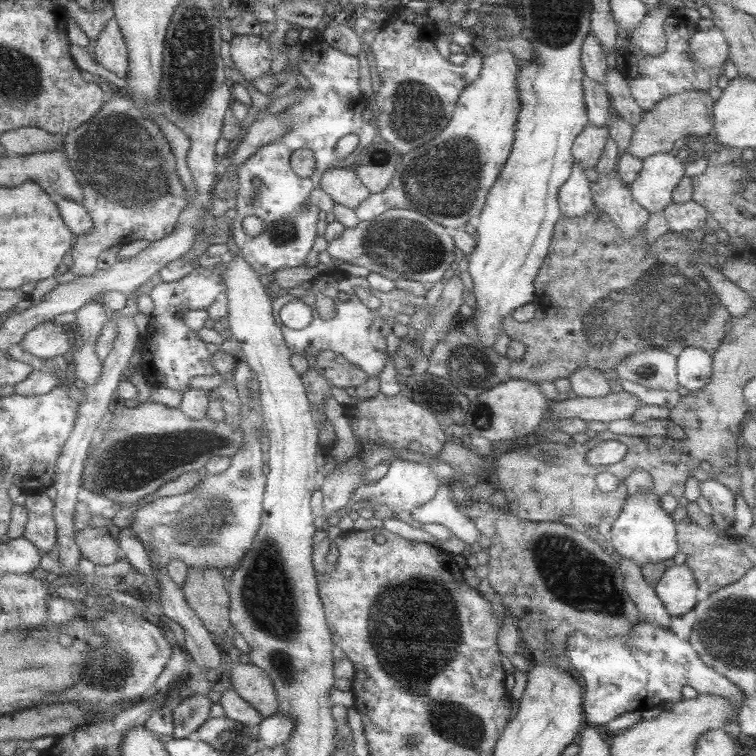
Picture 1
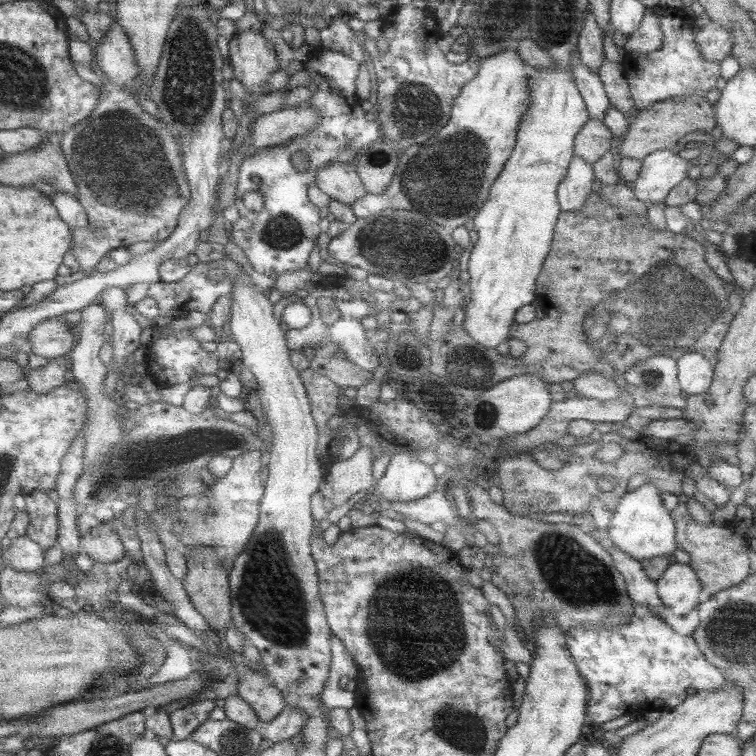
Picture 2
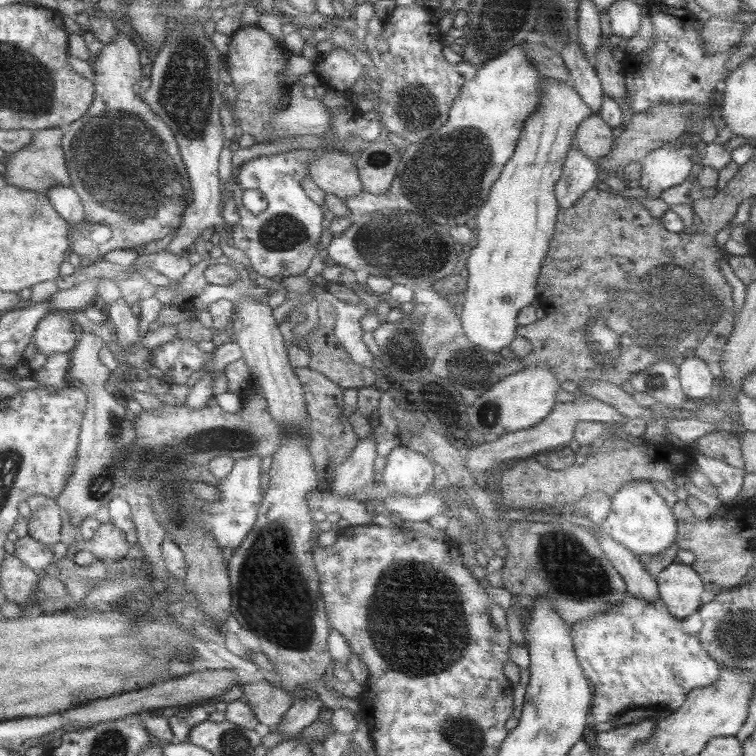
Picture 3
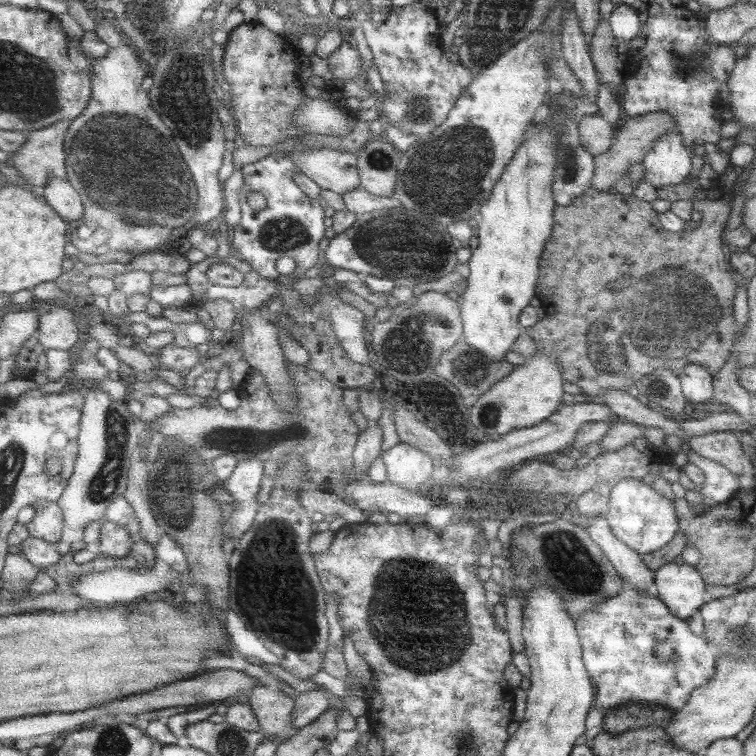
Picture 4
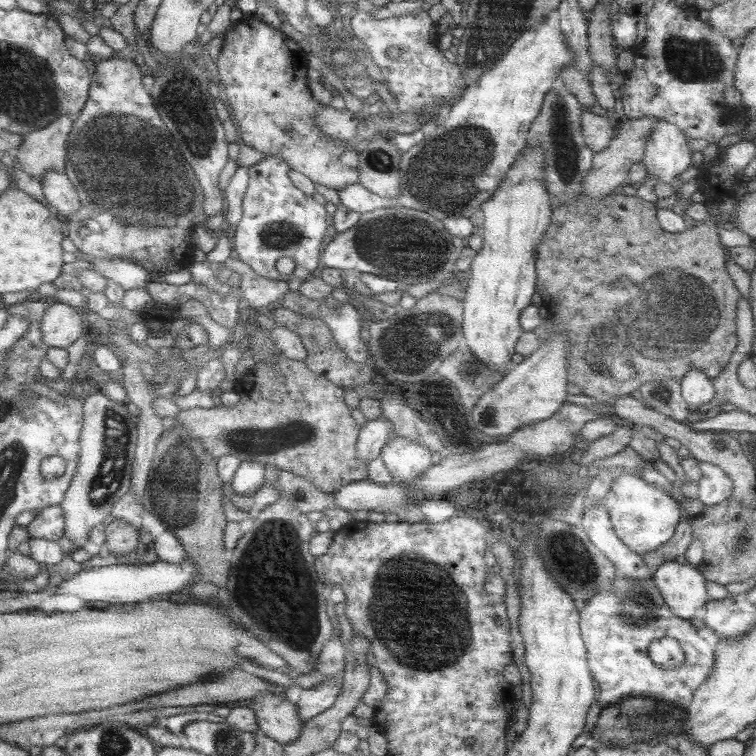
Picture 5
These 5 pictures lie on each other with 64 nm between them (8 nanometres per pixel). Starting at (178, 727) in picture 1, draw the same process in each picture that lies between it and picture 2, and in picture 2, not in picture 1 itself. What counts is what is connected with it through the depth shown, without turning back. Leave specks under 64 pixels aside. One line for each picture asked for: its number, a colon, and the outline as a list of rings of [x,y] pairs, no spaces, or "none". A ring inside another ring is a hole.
2: [[[201,700],[201,702],[193,702],[187,704],[181,710],[175,710],[171,714],[171,722],[173,722],[173,742],[183,742],[189,740],[197,728],[201,724],[205,724],[209,720],[209,714],[215,710],[215,700]]]

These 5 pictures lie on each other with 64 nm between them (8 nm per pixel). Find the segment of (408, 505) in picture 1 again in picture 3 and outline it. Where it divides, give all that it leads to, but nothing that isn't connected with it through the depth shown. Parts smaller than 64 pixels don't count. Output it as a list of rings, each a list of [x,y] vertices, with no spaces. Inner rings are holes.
[[[399,444],[395,450],[391,450],[391,454],[387,456],[387,470],[383,472],[383,484],[391,490],[391,492],[401,492],[407,496],[421,496],[427,494],[429,490],[435,490],[435,480],[437,480],[437,464],[409,448]]]

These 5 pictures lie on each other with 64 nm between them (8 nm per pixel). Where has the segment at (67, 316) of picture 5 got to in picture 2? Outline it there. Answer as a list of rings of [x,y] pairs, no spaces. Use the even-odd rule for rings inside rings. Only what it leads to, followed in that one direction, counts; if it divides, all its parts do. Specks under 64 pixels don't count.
[[[59,318],[45,320],[31,334],[31,350],[35,356],[41,356],[49,362],[57,360],[65,354],[71,356],[71,352],[75,348],[73,334],[75,332],[71,332],[71,328],[65,322],[61,322]]]

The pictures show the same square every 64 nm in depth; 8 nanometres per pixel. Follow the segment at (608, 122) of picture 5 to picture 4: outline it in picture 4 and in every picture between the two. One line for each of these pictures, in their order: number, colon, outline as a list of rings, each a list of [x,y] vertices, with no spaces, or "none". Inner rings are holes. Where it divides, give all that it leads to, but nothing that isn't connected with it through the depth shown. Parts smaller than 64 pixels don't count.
4: [[[583,116],[577,122],[577,134],[579,134],[579,142],[583,144],[583,148],[597,156],[609,150],[611,142],[613,142],[613,124],[609,124],[605,118],[601,116]]]

